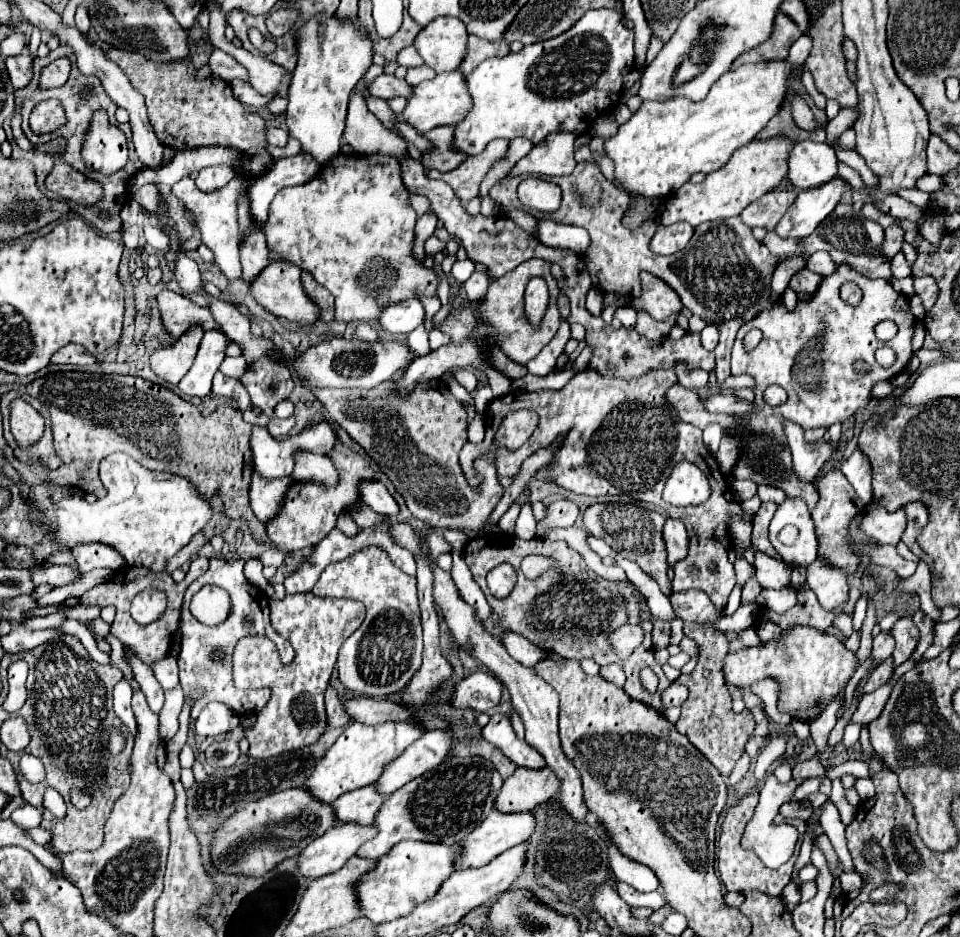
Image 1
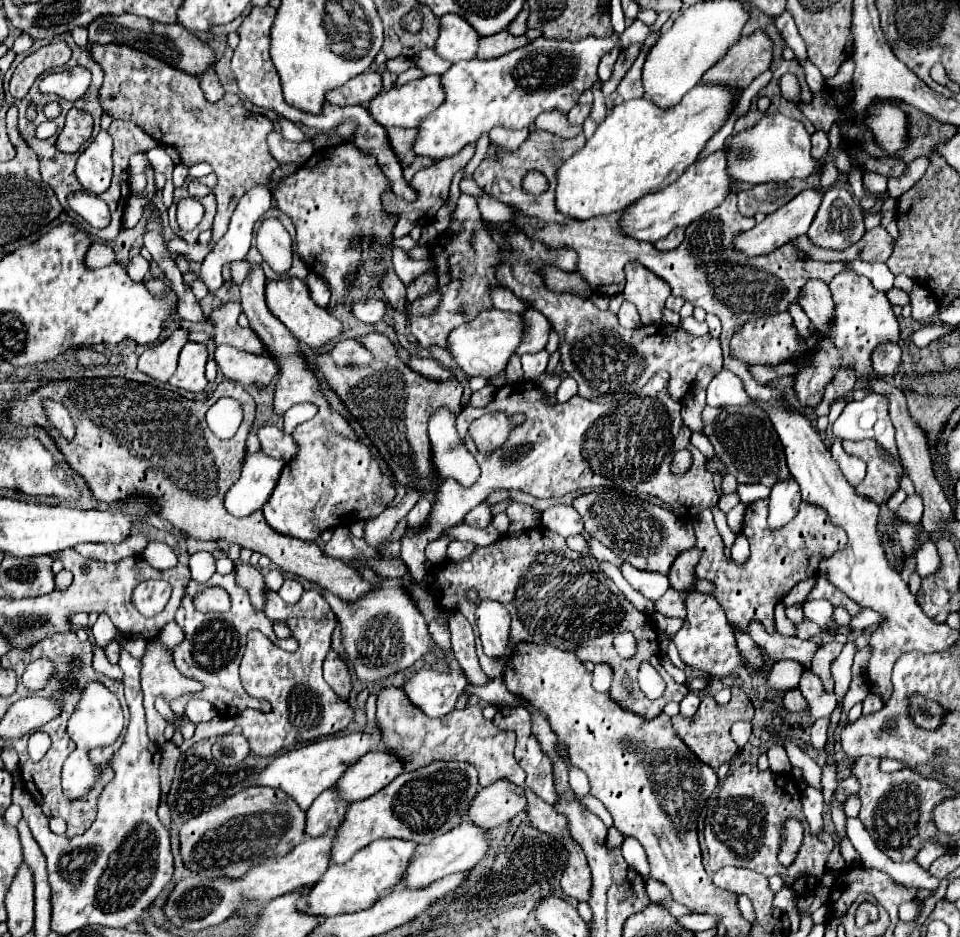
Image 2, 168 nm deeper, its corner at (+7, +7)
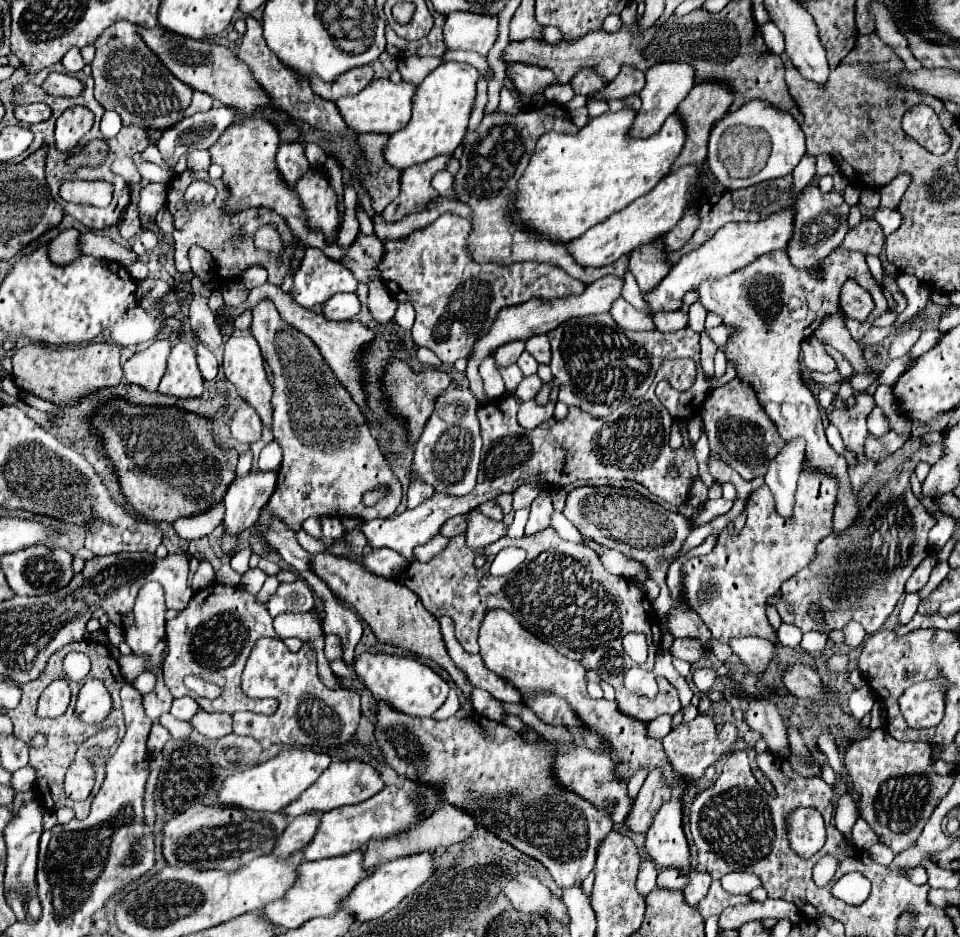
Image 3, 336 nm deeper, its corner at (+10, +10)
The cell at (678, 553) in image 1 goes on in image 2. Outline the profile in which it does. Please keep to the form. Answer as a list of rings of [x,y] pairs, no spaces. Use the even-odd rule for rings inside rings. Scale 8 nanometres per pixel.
[[[687,549],[687,551],[681,551],[671,569],[669,569],[669,583],[673,589],[677,589],[679,593],[685,593],[689,589],[693,589],[693,569],[695,569],[695,563],[699,561],[699,551],[695,549]]]

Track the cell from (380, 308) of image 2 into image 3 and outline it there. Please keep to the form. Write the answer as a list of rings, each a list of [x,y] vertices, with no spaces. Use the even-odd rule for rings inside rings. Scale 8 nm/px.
[[[336,294],[322,304],[322,314],[328,320],[352,320],[360,310],[356,294]]]

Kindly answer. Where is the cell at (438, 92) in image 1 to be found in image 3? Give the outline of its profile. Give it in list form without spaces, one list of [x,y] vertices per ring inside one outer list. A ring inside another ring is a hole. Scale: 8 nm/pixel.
[[[376,78],[362,92],[336,100],[336,108],[338,108],[340,116],[344,118],[346,126],[356,134],[364,134],[364,132],[392,134],[392,132],[404,128],[404,124],[408,124],[410,114],[412,114],[412,92],[414,90],[416,90],[416,86],[408,84],[404,80],[394,84],[388,78]]]

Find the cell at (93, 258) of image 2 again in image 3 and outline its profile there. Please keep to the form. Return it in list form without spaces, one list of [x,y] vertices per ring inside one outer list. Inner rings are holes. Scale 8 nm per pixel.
[[[76,228],[60,232],[50,244],[48,244],[48,258],[56,266],[66,266],[74,258],[80,256],[80,246],[78,246],[78,236],[80,232]]]

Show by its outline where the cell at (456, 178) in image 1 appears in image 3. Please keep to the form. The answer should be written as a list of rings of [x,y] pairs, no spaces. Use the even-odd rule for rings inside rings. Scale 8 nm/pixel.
[[[436,156],[436,160],[428,160],[428,164],[418,164],[416,168],[408,168],[400,176],[400,196],[386,206],[382,216],[388,222],[398,222],[402,216],[422,210],[438,192],[430,186],[430,180],[436,172],[444,170],[448,156]]]

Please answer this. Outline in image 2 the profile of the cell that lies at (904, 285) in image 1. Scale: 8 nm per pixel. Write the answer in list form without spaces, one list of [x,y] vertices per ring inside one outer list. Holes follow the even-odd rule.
[[[849,261],[847,263],[849,269],[853,269],[855,273],[864,275],[867,279],[871,279],[873,287],[877,287],[879,291],[889,291],[893,287],[893,273],[885,267],[885,263],[875,262],[867,263],[864,261]]]

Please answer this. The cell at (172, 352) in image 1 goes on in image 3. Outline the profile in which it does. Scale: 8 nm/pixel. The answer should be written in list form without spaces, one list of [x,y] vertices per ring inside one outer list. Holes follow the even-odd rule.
[[[156,340],[146,350],[136,352],[122,366],[126,382],[142,386],[146,390],[156,390],[164,376],[164,364],[168,360],[168,352],[170,352],[168,340]]]

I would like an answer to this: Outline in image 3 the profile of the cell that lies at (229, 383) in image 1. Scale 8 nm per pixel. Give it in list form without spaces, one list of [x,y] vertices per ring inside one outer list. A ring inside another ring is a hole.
[[[194,334],[194,342],[196,342],[196,360],[198,360],[198,368],[204,376],[204,380],[214,380],[216,372],[218,372],[218,360],[216,356],[212,354],[212,350],[208,350],[200,340],[198,336]]]

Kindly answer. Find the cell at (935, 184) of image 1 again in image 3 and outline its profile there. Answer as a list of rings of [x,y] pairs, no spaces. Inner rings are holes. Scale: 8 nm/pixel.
[[[750,100],[736,112],[726,112],[726,116],[722,116],[712,126],[706,164],[712,176],[726,190],[732,192],[738,188],[748,188],[758,182],[790,174],[804,154],[804,132],[798,126],[798,122],[788,112],[782,112],[764,100]],[[768,138],[772,142],[772,148],[770,154],[764,158],[764,152],[758,148],[760,144],[766,144]]]

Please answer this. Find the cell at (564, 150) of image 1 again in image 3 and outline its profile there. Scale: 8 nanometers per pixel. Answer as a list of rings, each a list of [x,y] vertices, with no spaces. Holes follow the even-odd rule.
[[[622,66],[620,74],[602,90],[596,92],[594,100],[612,100],[612,98],[626,98],[630,94],[640,94],[646,84],[646,74],[632,66]]]

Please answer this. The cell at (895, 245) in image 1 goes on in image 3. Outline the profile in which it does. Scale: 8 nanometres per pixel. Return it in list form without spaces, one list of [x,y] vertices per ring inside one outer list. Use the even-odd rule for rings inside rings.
[[[862,220],[856,228],[852,228],[844,242],[842,248],[846,250],[860,250],[862,254],[874,254],[878,256],[884,248],[884,234],[882,228],[876,220]]]

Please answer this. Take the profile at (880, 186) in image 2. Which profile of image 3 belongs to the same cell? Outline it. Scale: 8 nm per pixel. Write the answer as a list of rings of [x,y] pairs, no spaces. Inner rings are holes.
[[[878,208],[878,210],[876,210],[874,220],[876,220],[876,222],[882,226],[884,236],[888,236],[888,234],[896,232],[896,230],[900,228],[900,224],[902,224],[902,216],[900,216],[900,212],[886,210],[886,208]]]

